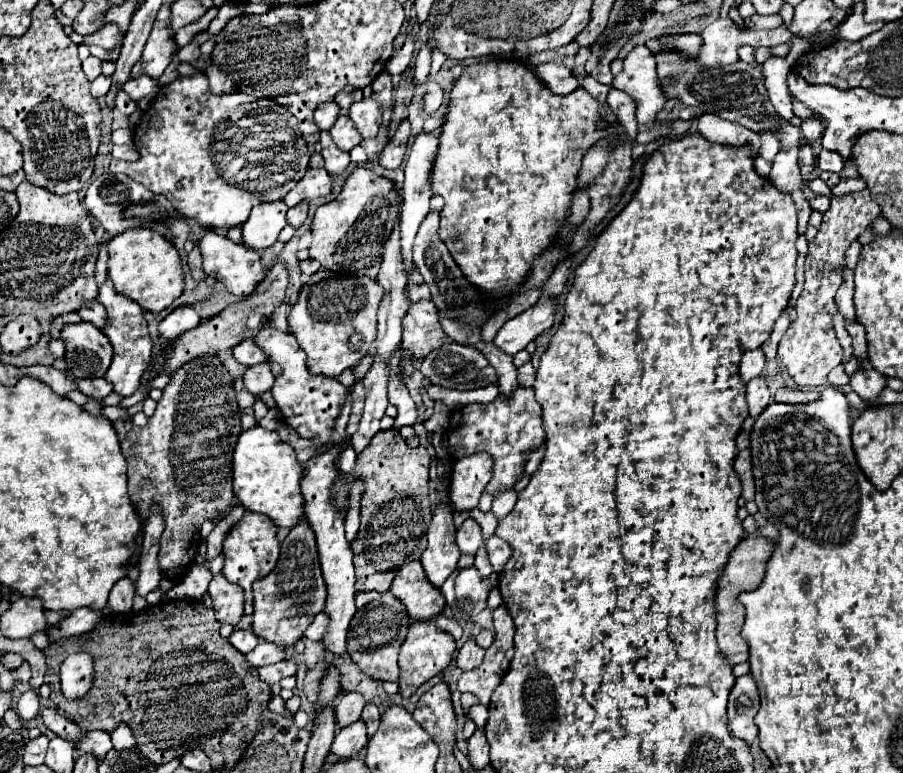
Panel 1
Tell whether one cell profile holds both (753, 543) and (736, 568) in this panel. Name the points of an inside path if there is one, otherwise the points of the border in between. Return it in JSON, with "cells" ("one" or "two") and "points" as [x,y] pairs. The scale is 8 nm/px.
{"cells":"one","points":[[740,555]]}

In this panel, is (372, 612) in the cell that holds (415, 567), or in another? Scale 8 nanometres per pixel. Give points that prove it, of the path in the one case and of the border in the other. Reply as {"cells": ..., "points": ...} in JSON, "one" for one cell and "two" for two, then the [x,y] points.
{"cells":"two","points":[[390,591],[396,598],[401,599],[402,604],[406,607],[406,610],[408,611],[408,614],[410,615],[410,618],[412,620]]}

